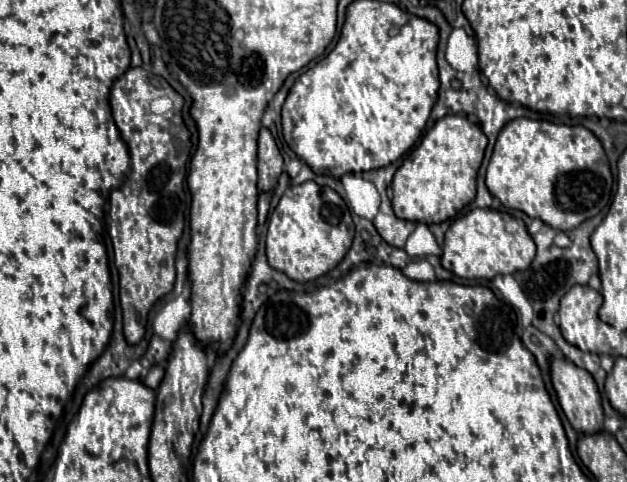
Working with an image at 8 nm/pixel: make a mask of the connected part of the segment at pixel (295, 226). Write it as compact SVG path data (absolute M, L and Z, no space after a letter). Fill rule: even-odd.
M303 182L291 186L291 192L293 196L283 196L269 216L267 258L269 266L289 274L295 282L309 282L327 274L343 260L351 246L355 224L345 200L335 190Z

